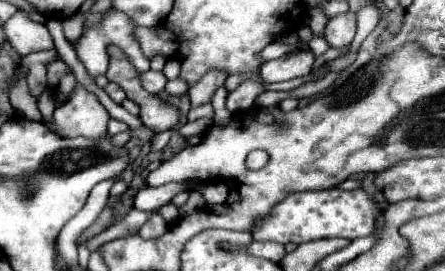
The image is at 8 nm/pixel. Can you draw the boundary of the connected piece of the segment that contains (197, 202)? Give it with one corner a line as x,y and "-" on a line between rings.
192,190
189,195
187,203
183,207
179,207
179,213
182,217
193,213
194,211
201,209
205,206
205,201
198,193
198,191

